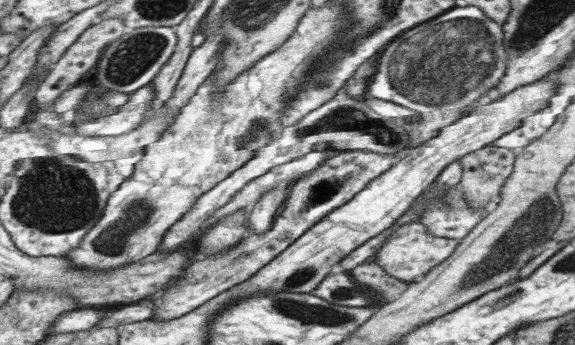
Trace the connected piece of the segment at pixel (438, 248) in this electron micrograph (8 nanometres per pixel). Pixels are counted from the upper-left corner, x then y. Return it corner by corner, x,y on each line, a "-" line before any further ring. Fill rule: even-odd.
411,223
411,225
399,227
397,231
393,231
393,235
387,237
383,247
375,253
373,263
379,265
381,269
385,269
385,273
389,273
389,277
403,281
405,285
411,285
411,283
423,281
429,271
433,271
435,267
449,261
453,257
455,249
457,249
457,243
453,239
435,237
423,225

